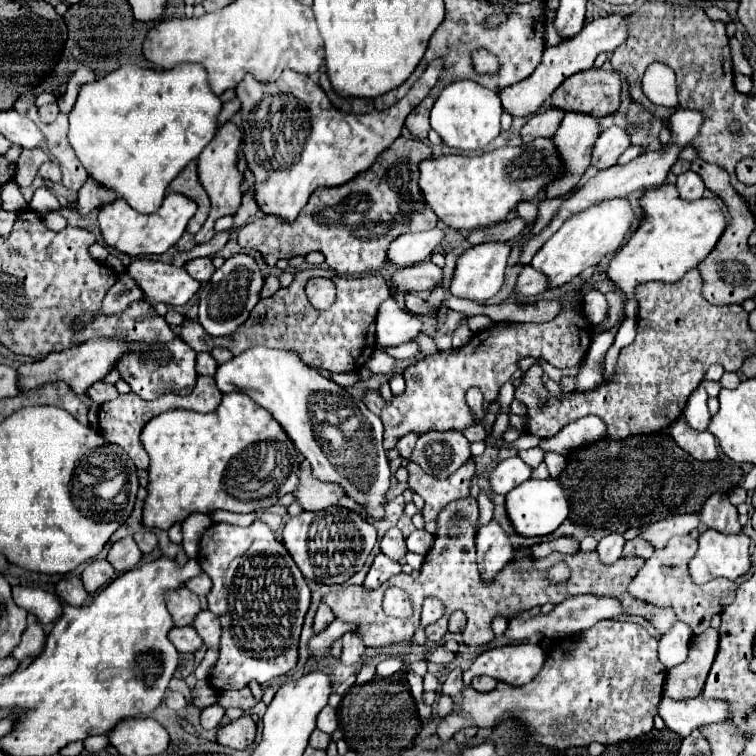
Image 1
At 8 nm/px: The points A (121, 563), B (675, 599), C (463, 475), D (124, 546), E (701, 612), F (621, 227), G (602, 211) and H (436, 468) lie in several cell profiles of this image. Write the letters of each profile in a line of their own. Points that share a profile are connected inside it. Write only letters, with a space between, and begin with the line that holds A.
A D
B E
C
F G
H

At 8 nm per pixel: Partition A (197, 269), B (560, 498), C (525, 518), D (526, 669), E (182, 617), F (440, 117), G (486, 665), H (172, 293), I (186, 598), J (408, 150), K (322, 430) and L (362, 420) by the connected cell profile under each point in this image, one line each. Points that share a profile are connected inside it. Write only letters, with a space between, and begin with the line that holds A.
A
B C
D G
E I
F
H
J
K L

